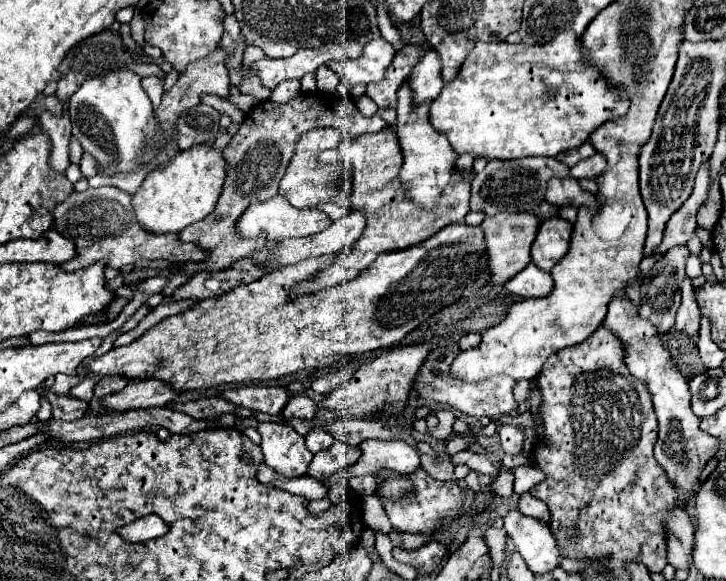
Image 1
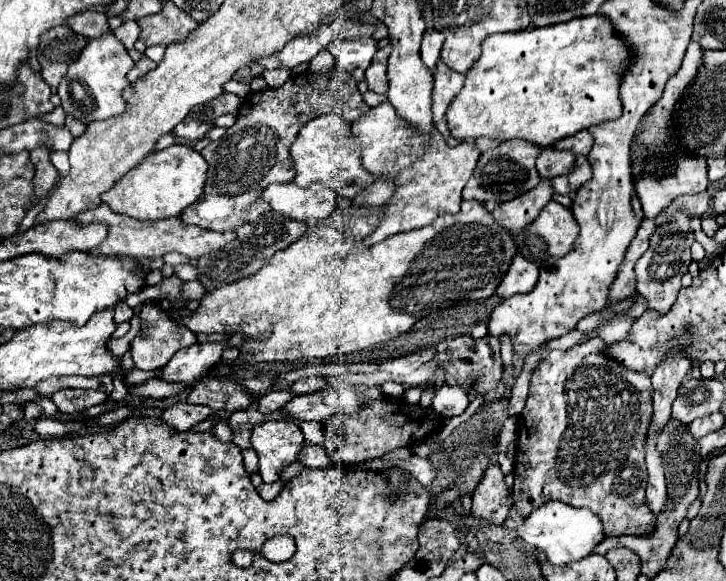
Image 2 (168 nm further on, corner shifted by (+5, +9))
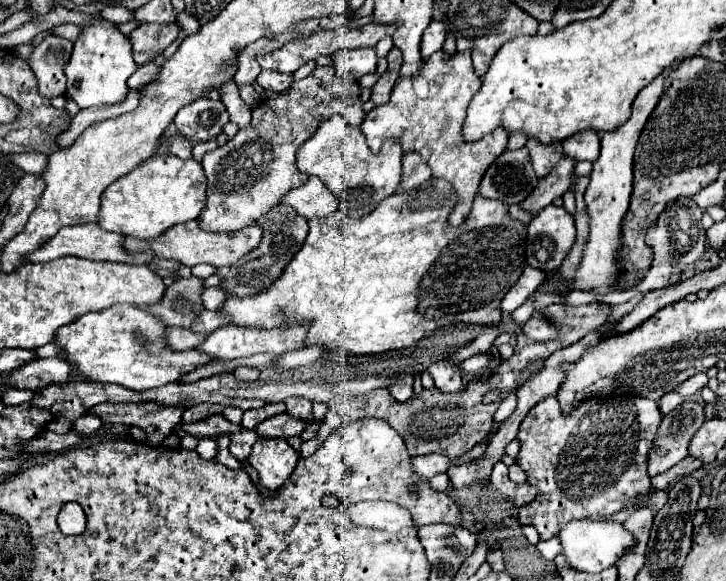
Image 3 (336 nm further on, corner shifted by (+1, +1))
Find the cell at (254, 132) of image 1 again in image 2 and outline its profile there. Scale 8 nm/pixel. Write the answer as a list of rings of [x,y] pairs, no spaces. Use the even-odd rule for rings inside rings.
[[[338,66],[328,74],[304,72],[292,76],[280,88],[252,92],[240,104],[236,124],[228,128],[220,140],[210,142],[200,152],[210,166],[204,196],[180,214],[182,222],[198,224],[206,230],[236,230],[244,222],[256,220],[260,214],[270,210],[268,202],[258,200],[260,192],[270,182],[294,180],[290,146],[306,122],[328,112],[336,112],[348,122],[354,122],[368,110],[370,108],[362,100],[352,74]]]

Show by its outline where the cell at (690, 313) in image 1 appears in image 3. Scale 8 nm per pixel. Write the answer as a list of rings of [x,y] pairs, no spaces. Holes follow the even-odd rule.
[[[672,390],[672,392],[664,394],[664,396],[658,400],[660,414],[662,414],[662,416],[670,416],[670,412],[672,412],[678,404],[682,404],[682,402],[684,402],[684,398],[682,398],[676,390]]]

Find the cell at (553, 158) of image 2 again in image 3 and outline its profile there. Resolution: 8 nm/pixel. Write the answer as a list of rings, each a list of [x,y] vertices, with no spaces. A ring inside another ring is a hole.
[[[528,140],[526,148],[530,148],[530,158],[532,158],[532,166],[538,178],[548,176],[550,170],[564,158],[562,152],[562,142],[554,142],[554,144],[538,144],[536,140]]]

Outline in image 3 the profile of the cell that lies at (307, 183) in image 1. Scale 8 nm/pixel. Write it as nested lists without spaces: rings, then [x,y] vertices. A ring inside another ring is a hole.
[[[332,116],[320,124],[316,134],[302,144],[296,154],[298,170],[308,176],[318,176],[340,202],[348,202],[350,210],[372,212],[384,198],[388,198],[400,180],[402,148],[396,142],[386,142],[380,154],[374,154],[360,128],[348,126],[344,116]]]

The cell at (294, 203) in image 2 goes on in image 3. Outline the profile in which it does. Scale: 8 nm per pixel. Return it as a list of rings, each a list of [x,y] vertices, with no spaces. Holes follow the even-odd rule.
[[[308,178],[306,184],[286,192],[282,204],[292,206],[306,220],[324,218],[338,208],[336,196],[326,188],[326,184],[322,184],[320,178]]]

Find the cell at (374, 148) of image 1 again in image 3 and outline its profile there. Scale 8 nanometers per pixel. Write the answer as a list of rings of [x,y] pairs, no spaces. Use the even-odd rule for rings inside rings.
[[[440,50],[432,58],[424,60],[422,70],[424,80],[430,84],[430,94],[426,98],[418,98],[412,80],[404,78],[394,86],[392,96],[384,106],[376,106],[366,114],[360,130],[364,132],[366,142],[374,152],[380,152],[386,140],[396,140],[400,142],[404,154],[416,152],[422,156],[422,160],[426,160],[432,170],[432,178],[448,180],[452,190],[460,196],[448,216],[448,224],[460,226],[472,208],[472,200],[484,172],[504,152],[508,134],[498,128],[494,134],[484,136],[478,142],[466,142],[460,134],[468,102],[480,88],[480,78],[474,74],[470,52],[456,52],[454,56],[446,56]]]

